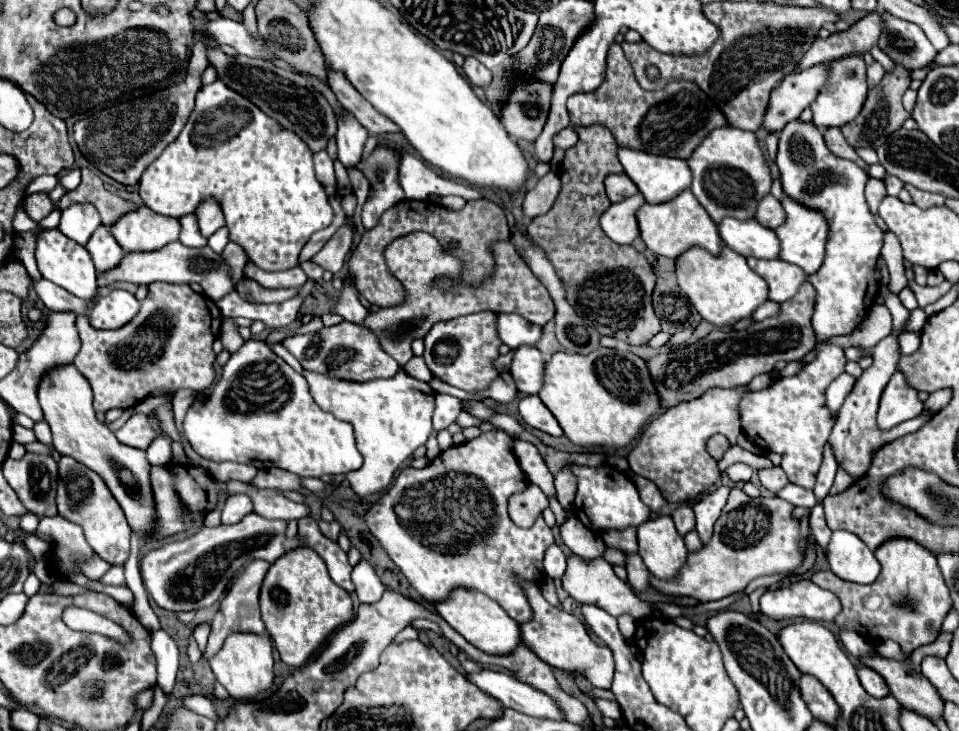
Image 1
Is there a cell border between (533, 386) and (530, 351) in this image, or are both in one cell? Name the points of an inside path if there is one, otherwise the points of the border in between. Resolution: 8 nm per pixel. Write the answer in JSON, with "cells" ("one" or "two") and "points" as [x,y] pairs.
{"cells":"one","points":[[532,369]]}

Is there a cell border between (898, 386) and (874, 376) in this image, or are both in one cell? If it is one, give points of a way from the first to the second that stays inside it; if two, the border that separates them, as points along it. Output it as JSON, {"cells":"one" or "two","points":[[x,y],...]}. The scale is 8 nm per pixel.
{"cells":"two","points":[[898,369],[892,374],[890,381],[882,392],[876,420]]}

